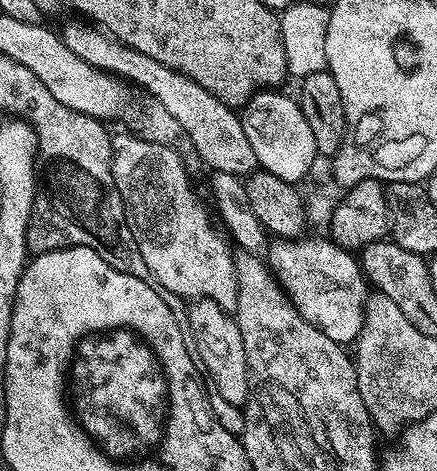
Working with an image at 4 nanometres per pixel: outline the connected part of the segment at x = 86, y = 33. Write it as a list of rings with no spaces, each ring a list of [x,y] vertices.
[[[85,20],[76,21],[60,28],[59,35],[63,44],[75,52],[79,60],[87,60],[87,64],[113,74],[115,78],[134,87],[142,86],[154,98],[157,106],[162,106],[171,112],[171,116],[175,116],[175,120],[179,120],[183,132],[191,140],[193,154],[201,157],[210,166],[210,171],[227,172],[242,180],[257,173],[259,167],[255,148],[251,148],[247,136],[241,131],[241,115],[234,107],[211,96],[203,84],[195,84],[195,80],[167,68],[167,64],[159,64],[159,60],[151,60],[151,56],[143,56],[143,52],[135,52],[135,48],[124,46],[96,25]]]

